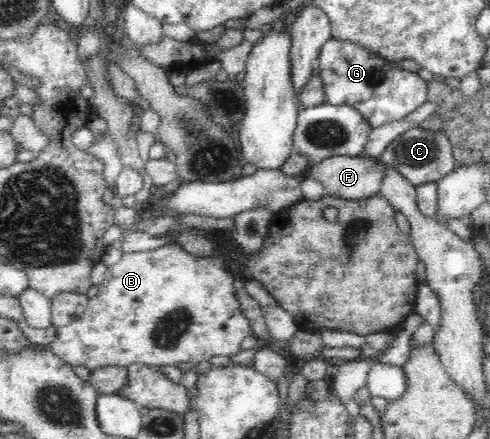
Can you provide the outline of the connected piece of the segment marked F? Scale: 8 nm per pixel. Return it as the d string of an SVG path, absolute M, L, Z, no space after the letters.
M332 156L315 164L310 174L323 184L326 195L362 200L380 193L384 164L377 158Z

